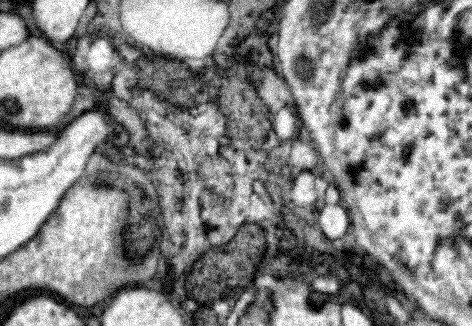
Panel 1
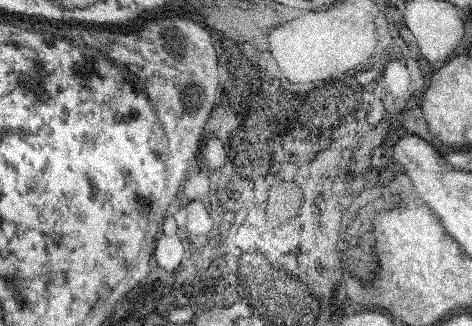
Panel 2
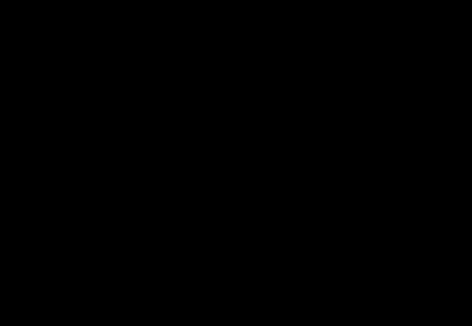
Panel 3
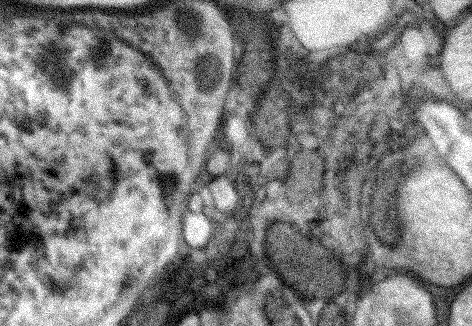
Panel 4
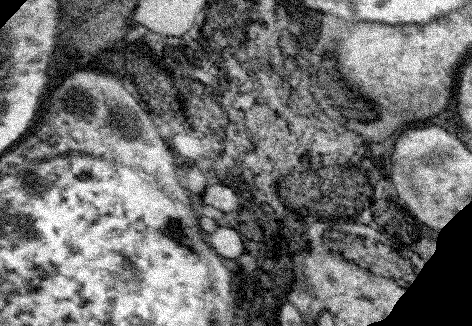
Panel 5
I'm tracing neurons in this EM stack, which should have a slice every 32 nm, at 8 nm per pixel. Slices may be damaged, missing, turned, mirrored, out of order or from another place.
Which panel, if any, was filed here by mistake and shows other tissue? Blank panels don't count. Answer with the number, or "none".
none

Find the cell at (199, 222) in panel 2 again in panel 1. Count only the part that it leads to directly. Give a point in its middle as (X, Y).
(303, 193)

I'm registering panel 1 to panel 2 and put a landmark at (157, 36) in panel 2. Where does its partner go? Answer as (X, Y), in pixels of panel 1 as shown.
(337, 6)

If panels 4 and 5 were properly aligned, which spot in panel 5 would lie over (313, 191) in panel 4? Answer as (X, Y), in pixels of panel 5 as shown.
(282, 133)

